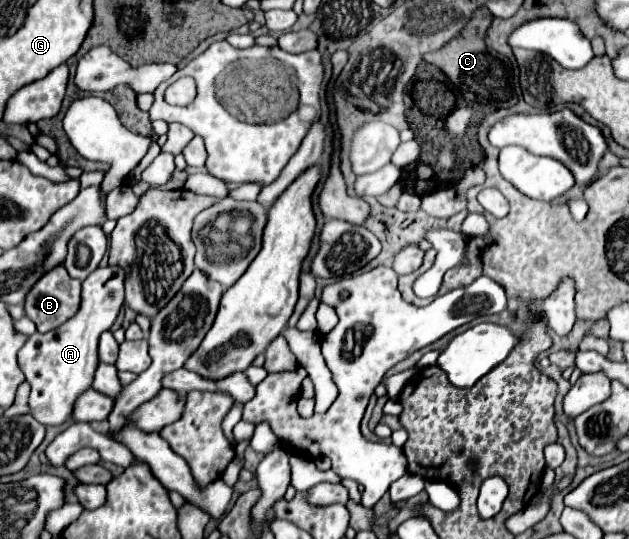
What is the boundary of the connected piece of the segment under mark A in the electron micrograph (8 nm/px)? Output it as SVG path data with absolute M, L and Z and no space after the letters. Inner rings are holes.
M104 266L94 270L84 282L82 282L82 302L78 312L74 314L74 318L70 318L68 322L64 322L60 328L56 328L54 332L46 332L46 334L32 334L26 344L20 348L18 352L18 364L24 370L24 376L28 380L28 384L32 386L30 392L30 414L44 426L58 426L64 424L70 416L72 416L72 408L76 398L88 390L92 386L92 378L98 366L98 338L102 332L110 330L110 326L114 324L120 308L124 304L124 270L118 266Z

